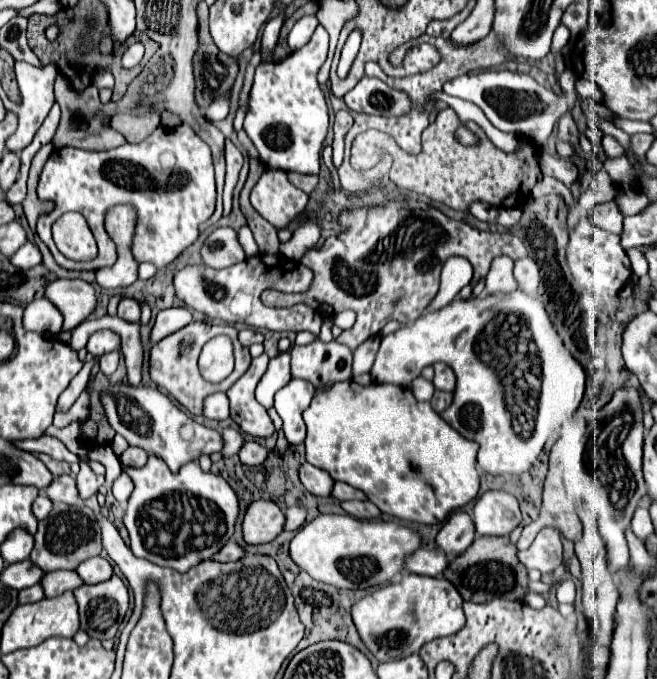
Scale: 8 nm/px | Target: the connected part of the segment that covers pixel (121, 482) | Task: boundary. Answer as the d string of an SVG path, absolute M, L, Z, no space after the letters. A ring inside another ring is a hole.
M121 474L117 480L115 480L115 484L113 484L113 496L121 502L121 504L127 504L127 500L129 500L129 496L131 496L131 492L133 492L133 480L129 478L129 474Z

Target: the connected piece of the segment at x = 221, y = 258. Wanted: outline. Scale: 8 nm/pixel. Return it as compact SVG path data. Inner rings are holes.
M217 228L201 246L203 262L211 268L227 268L239 264L247 258L243 246L239 244L239 236L233 228Z

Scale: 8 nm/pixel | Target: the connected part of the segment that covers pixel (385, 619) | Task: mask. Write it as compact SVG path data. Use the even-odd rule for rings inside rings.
M405 574L401 582L387 584L353 604L351 614L361 640L379 662L403 658L419 652L425 642L459 632L465 624L463 598L445 578Z

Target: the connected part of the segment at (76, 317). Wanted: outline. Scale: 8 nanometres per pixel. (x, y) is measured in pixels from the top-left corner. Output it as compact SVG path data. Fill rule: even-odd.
M55 280L47 286L47 298L63 312L63 332L73 332L97 308L95 288L85 280Z

